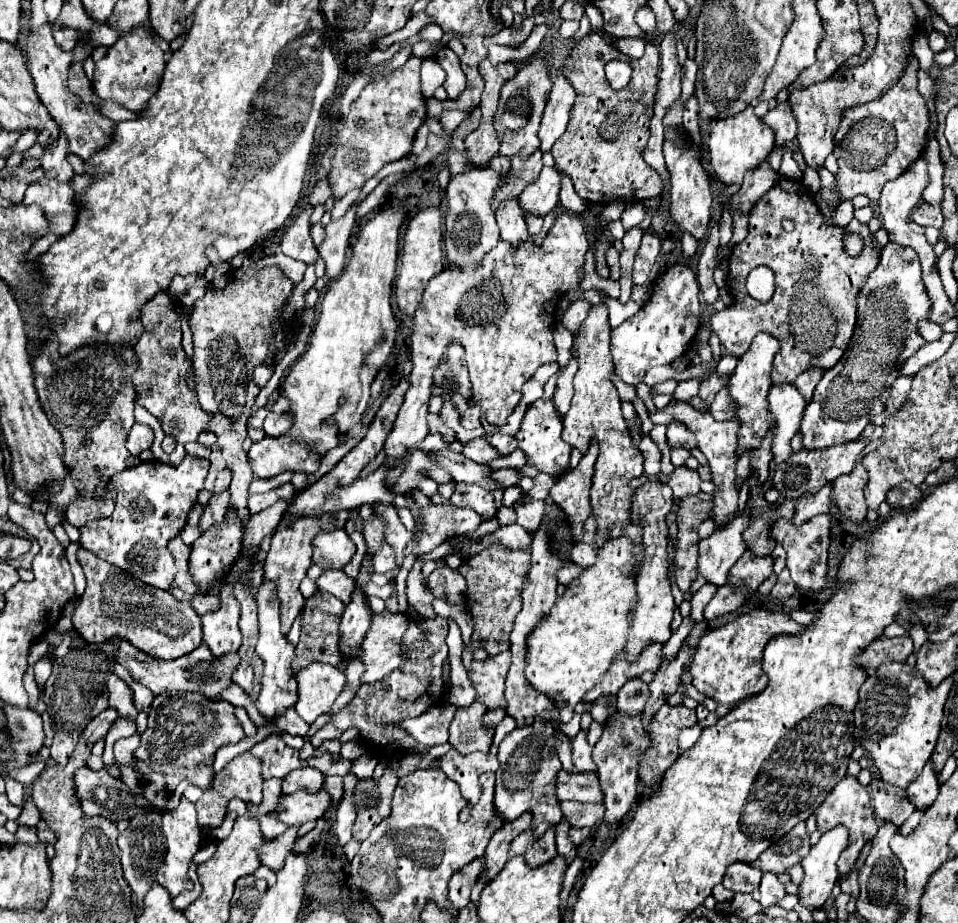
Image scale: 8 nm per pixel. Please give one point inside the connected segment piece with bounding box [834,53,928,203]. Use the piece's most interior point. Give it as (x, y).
(877, 142)

